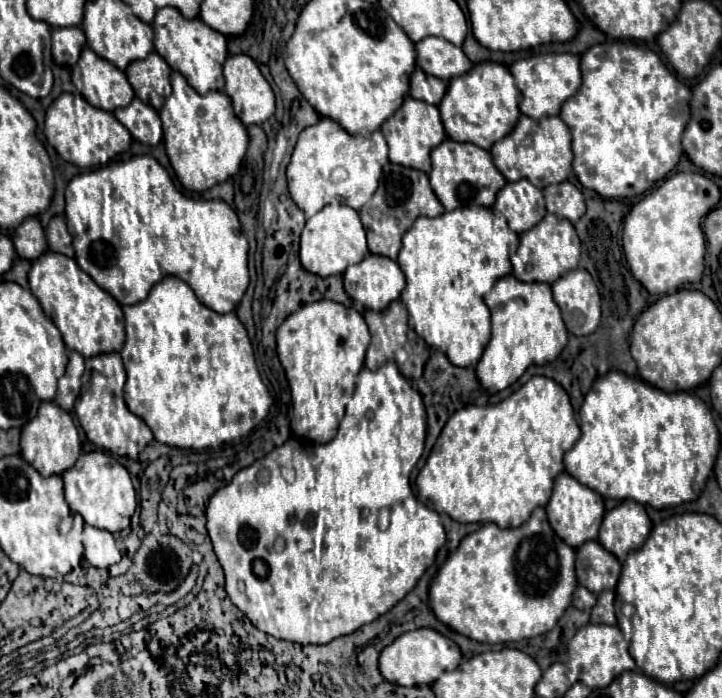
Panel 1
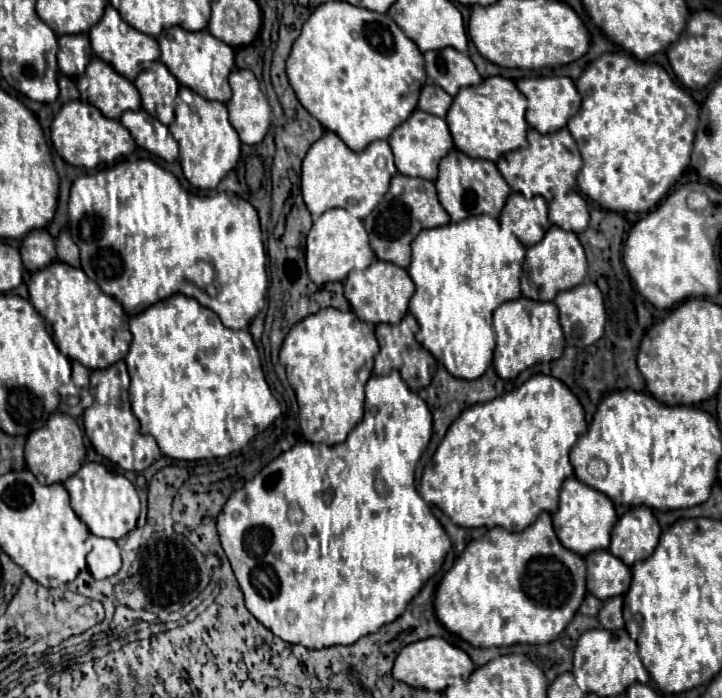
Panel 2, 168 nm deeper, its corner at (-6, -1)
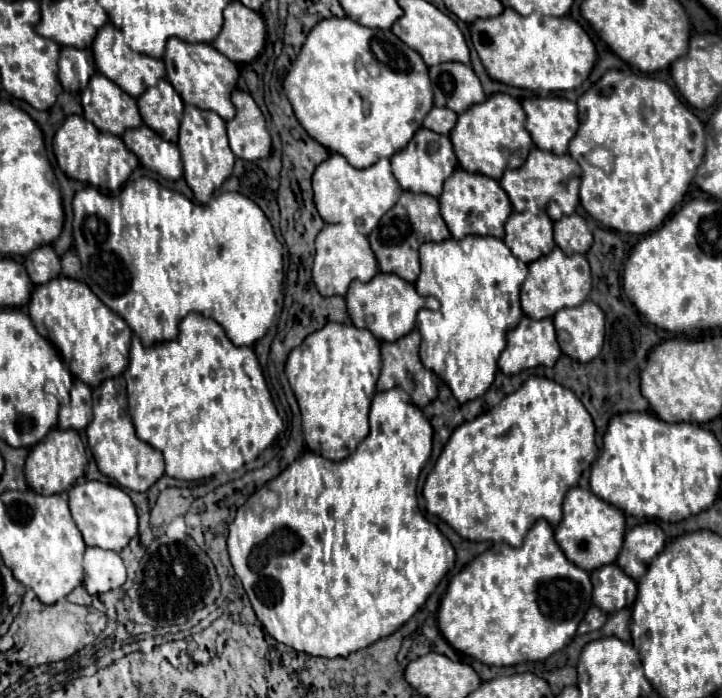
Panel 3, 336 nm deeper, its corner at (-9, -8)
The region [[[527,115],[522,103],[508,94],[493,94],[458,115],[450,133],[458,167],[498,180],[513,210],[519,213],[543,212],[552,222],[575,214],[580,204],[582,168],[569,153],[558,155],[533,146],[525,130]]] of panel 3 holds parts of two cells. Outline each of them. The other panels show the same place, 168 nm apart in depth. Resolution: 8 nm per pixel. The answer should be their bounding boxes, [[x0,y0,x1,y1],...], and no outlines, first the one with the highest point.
[[450,94,533,181],[499,146,582,223]]

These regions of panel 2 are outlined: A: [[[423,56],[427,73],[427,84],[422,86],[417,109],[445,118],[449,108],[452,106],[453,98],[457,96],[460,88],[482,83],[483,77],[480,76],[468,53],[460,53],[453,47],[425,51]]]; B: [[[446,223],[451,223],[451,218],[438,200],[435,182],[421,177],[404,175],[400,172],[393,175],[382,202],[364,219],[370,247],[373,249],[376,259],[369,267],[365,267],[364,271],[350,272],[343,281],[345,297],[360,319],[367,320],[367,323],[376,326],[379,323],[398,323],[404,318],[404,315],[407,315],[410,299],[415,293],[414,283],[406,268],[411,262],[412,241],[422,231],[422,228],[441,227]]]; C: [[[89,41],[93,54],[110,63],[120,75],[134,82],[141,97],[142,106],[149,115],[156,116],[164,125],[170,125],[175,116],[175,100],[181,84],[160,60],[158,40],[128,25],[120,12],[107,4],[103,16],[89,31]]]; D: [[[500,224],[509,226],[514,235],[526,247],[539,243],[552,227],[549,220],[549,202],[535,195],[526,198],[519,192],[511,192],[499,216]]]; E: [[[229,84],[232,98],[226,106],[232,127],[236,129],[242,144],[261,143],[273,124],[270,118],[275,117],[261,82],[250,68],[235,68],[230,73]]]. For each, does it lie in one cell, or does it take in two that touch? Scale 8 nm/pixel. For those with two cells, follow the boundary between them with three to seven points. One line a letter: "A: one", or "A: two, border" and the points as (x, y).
A: two, border (427, 84), (435, 84), (453, 97)
B: two, border (376, 259), (387, 260), (405, 267)
C: two, border (159, 60), (156, 59), (148, 68), (142, 70), (133, 81)
D: one
E: one

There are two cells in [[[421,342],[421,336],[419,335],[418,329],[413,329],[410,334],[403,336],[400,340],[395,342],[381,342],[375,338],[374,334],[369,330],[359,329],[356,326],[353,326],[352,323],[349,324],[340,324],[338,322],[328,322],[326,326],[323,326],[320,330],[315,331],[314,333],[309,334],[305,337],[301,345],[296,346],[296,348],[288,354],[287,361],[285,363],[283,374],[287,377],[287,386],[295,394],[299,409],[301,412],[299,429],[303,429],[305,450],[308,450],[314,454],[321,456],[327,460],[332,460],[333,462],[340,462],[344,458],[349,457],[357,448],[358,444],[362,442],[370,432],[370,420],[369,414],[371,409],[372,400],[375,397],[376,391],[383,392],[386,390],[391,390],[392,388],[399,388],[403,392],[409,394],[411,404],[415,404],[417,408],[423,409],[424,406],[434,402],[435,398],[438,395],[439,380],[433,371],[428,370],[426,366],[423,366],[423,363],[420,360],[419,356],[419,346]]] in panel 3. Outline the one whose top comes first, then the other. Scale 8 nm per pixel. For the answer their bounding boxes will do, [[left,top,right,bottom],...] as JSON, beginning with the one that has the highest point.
[[283,322,381,462],[376,329,440,409]]

